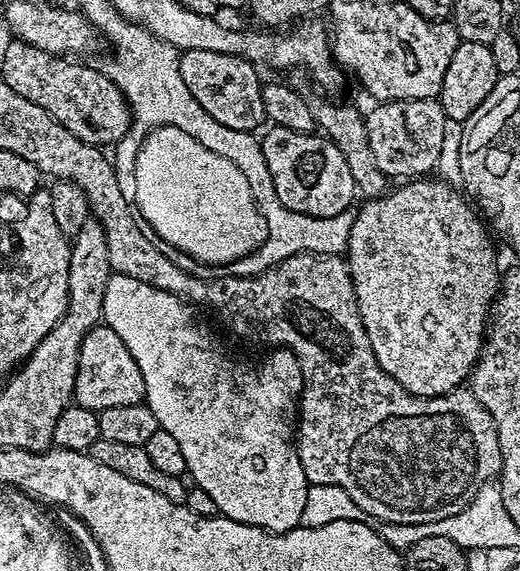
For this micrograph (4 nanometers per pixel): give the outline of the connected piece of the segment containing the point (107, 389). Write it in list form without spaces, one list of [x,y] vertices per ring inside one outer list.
[[[99,322],[85,332],[79,348],[73,403],[95,414],[112,406],[130,406],[143,399],[142,375],[116,330]]]

